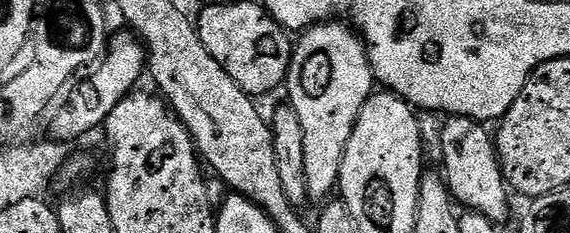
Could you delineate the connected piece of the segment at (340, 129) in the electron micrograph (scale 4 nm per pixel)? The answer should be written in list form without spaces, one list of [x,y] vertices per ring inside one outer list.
[[[342,20],[320,22],[317,26],[310,27],[299,38],[302,39],[299,42],[297,39],[292,46],[290,70],[286,74],[284,90],[290,93],[288,105],[294,109],[300,125],[304,128],[304,172],[308,175],[310,202],[322,204],[333,195],[330,193],[338,190],[338,177],[344,164],[348,140],[352,140],[352,132],[356,128],[356,120],[364,104],[370,99],[370,95],[375,93],[376,79],[370,66],[370,58],[366,54],[366,43],[362,41],[353,25]]]

